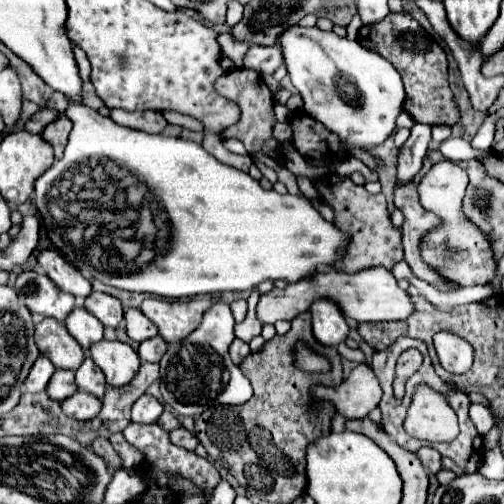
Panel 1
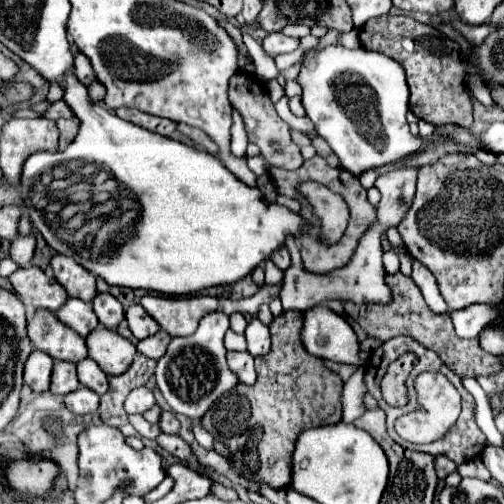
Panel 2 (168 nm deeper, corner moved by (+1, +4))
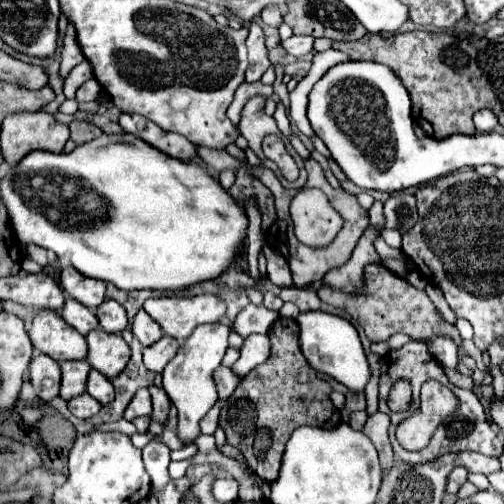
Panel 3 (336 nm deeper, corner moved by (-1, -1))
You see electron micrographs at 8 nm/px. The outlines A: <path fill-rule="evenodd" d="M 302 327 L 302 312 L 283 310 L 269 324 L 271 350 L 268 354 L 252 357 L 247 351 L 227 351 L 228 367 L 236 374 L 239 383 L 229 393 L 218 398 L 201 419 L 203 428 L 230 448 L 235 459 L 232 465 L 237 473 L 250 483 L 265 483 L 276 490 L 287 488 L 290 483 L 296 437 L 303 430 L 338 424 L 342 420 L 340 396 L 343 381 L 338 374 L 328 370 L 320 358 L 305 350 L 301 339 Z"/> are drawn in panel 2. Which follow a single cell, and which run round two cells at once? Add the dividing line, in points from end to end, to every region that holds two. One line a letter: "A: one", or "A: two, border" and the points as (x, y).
A: two, border (255, 357), (255, 380), (252, 384), (239, 383)

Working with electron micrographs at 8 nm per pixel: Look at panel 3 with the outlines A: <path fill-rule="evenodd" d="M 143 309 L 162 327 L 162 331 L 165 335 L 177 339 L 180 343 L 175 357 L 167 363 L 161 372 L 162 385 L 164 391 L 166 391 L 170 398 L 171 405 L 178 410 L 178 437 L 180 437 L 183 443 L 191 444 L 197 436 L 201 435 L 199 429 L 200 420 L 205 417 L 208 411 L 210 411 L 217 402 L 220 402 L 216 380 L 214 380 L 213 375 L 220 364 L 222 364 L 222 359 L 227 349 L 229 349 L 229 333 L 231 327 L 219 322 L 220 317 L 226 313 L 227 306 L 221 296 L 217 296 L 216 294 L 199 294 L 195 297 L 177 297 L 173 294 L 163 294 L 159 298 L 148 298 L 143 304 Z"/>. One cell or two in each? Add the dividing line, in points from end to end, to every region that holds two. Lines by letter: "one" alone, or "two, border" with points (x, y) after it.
A: two, border (218, 322), (201, 323), (180, 343)

